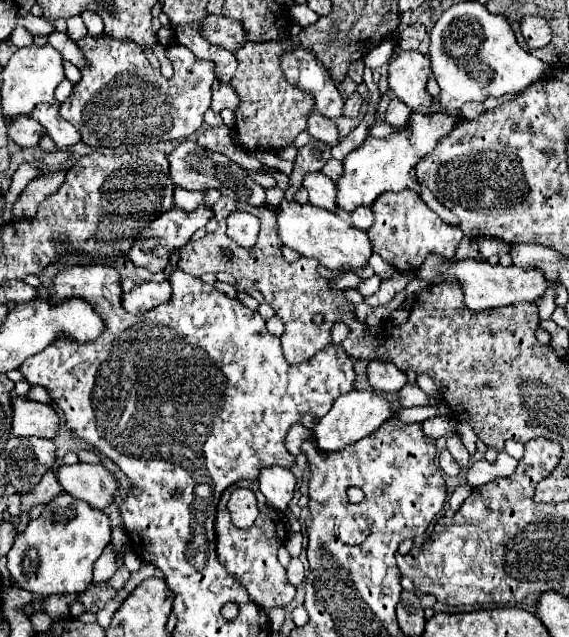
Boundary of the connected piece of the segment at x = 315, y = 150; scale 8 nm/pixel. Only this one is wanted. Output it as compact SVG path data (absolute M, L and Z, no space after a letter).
M312 139L308 145L300 147L296 161L294 161L294 169L290 173L288 189L284 191L286 199L290 201L294 197L296 189L302 185L302 179L306 173L320 171L328 159L330 159L330 145L322 145L318 139Z

